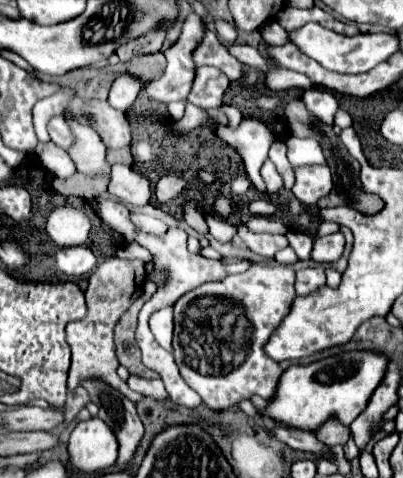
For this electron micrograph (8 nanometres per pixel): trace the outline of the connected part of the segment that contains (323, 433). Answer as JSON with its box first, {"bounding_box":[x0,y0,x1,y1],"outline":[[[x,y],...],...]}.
{"bounding_box":[315,418,351,446],"outline":[[[331,418],[327,420],[325,424],[321,424],[315,432],[319,442],[327,444],[327,446],[337,446],[337,444],[345,444],[349,438],[351,438],[351,430],[349,426],[341,424],[337,418]]]}

